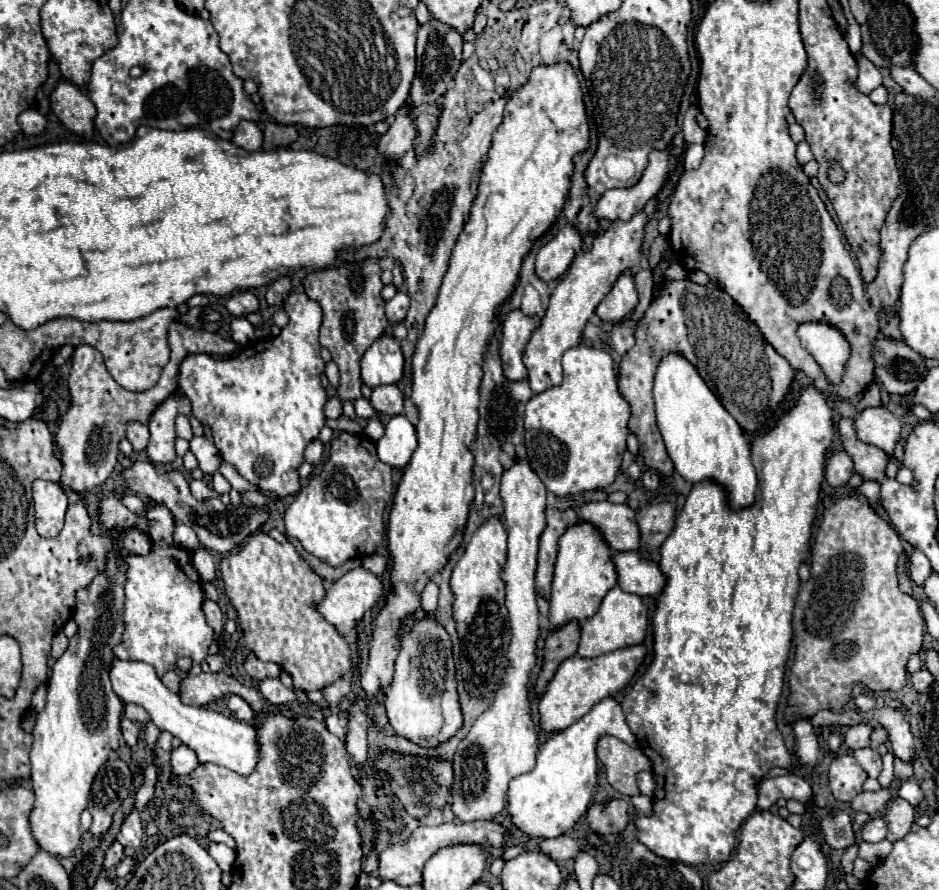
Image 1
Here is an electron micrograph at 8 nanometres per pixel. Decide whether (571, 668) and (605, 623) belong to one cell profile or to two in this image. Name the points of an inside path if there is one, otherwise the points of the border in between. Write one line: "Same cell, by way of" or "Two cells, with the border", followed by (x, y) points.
Two cells, with the border (577, 653), (583, 658), (595, 658), (595, 656), (607, 654), (607, 652), (613, 652), (613, 650), (625, 648), (625, 646), (643, 643)

